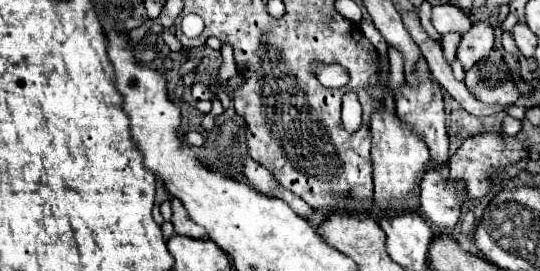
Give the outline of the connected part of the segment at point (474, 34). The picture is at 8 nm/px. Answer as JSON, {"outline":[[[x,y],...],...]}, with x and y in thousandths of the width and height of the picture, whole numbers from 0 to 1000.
{"outline":[[[902,77],[876,85],[872,107],[854,137],[854,159],[846,173],[846,210],[857,232],[857,255],[869,255],[876,232],[894,218],[894,203],[906,203],[917,151],[917,100]]]}

